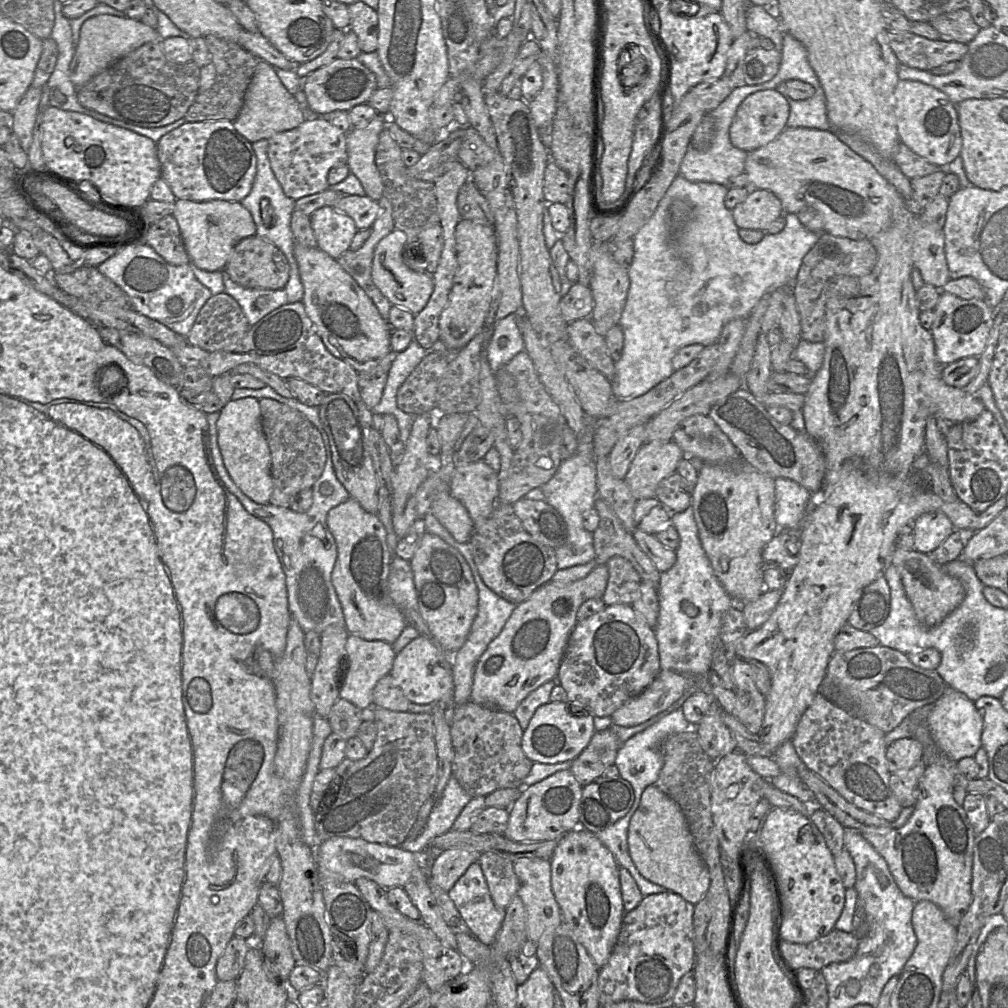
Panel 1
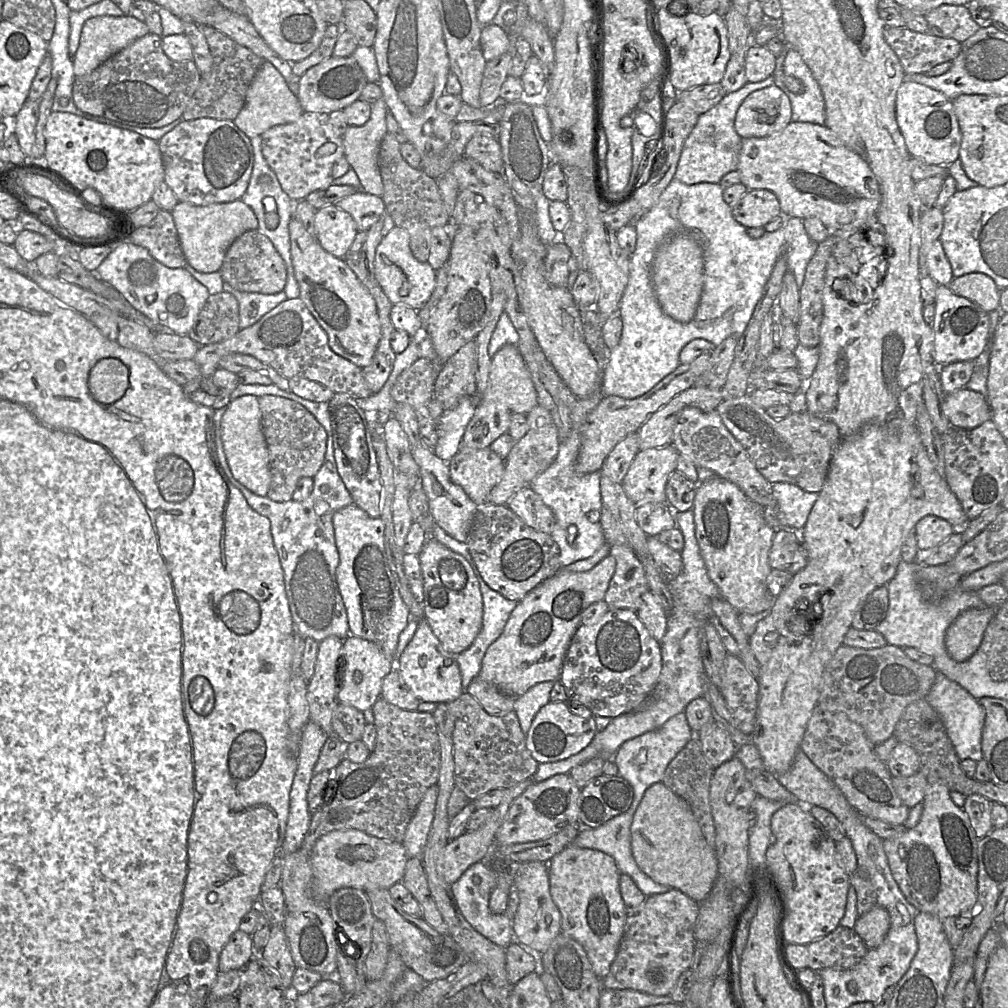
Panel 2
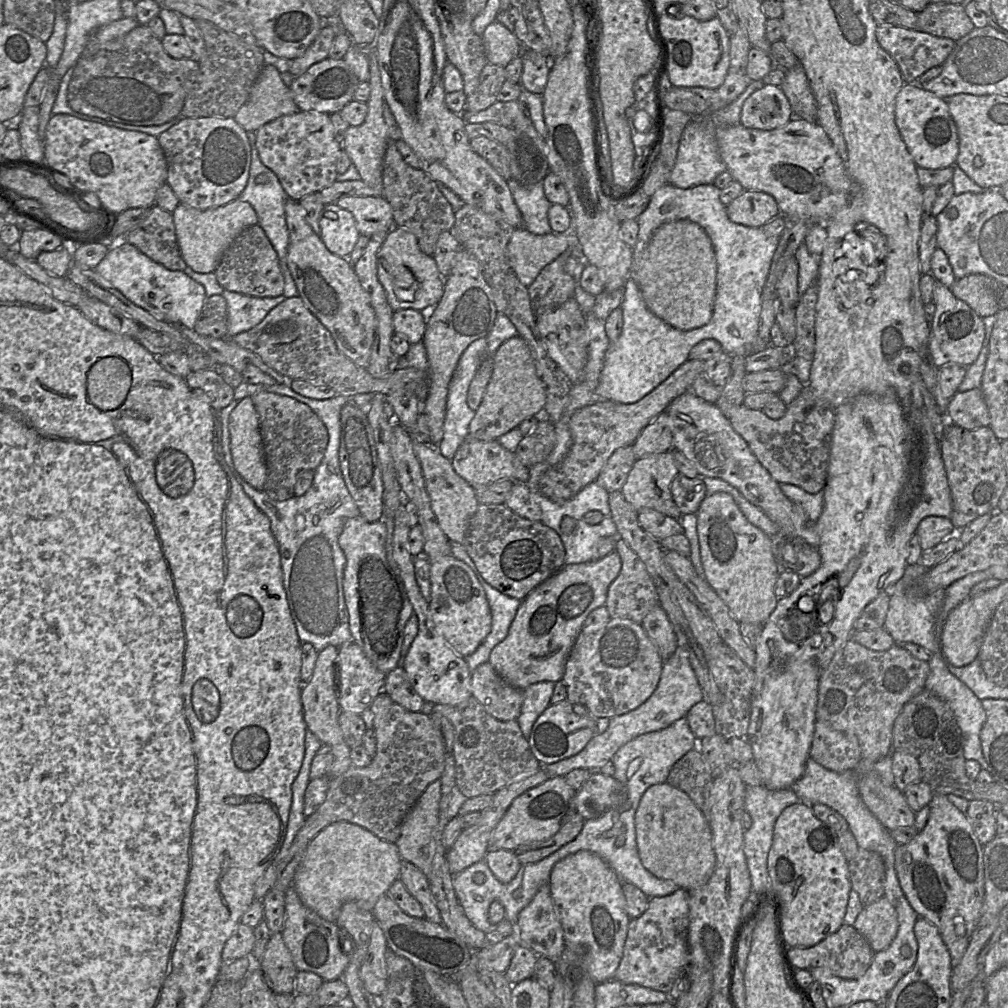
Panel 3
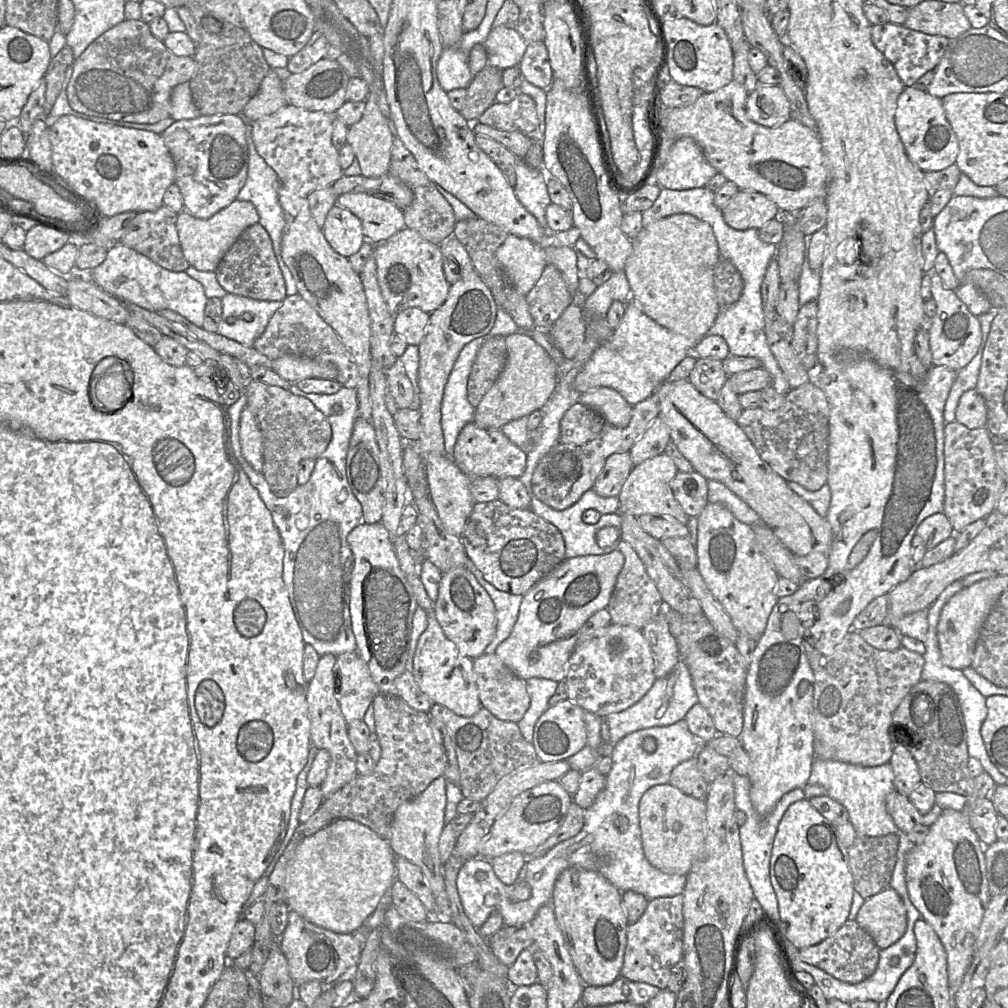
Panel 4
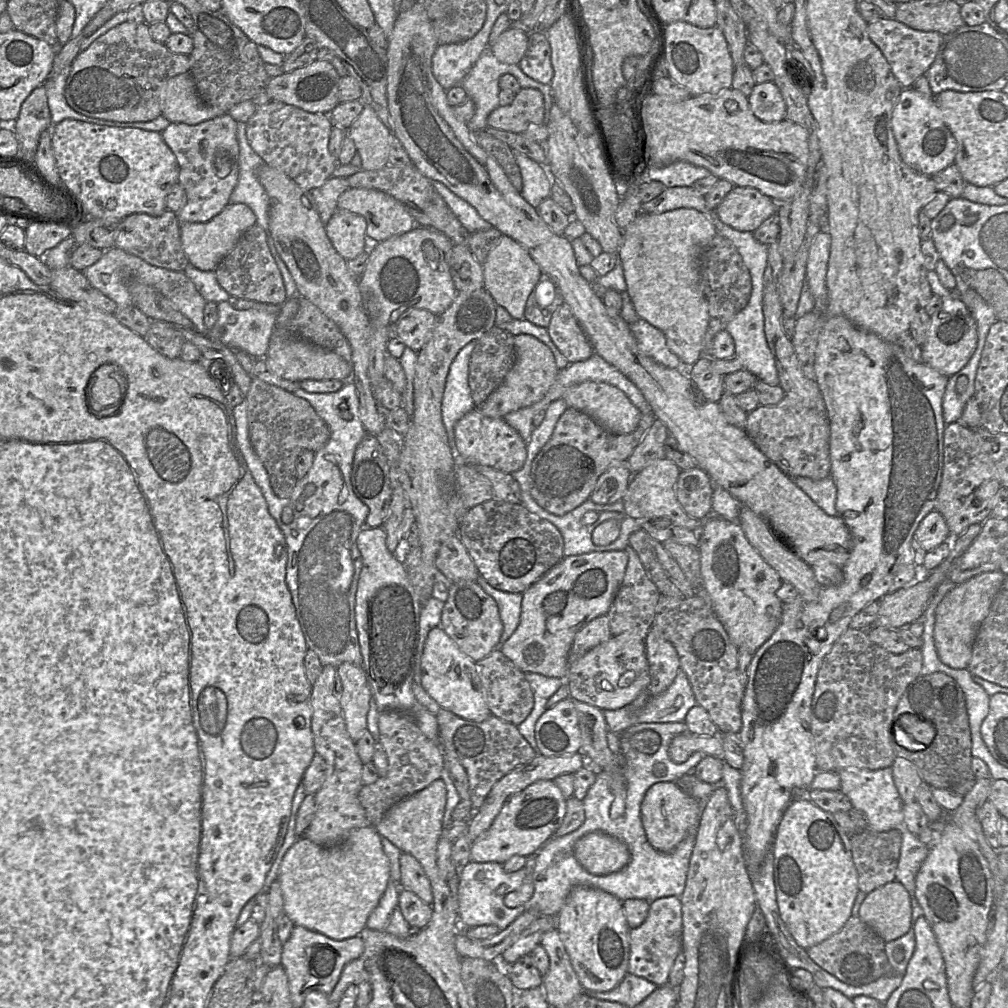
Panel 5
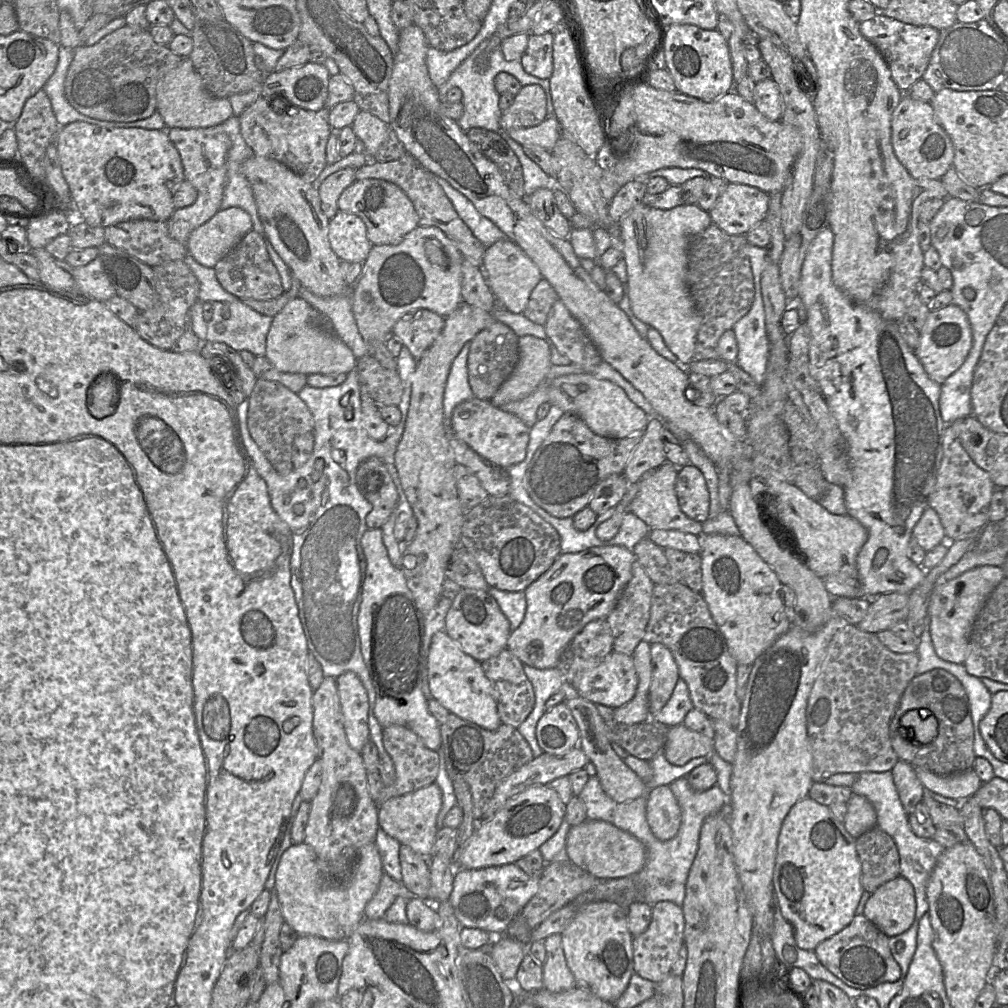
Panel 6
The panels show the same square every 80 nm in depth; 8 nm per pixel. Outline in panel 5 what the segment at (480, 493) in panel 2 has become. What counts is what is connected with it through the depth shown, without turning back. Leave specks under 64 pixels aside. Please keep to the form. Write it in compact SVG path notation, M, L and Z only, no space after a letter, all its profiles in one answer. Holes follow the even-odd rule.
M478 407L465 414L455 425L455 453L459 462L488 466L513 473L522 468L527 457L527 442L504 418L484 416Z

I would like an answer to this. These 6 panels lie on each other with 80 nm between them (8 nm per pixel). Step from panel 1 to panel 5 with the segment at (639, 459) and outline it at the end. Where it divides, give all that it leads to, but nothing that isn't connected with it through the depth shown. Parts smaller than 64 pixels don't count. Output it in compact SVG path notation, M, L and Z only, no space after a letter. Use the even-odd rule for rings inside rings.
M665 457L635 473L622 498L624 516L636 520L667 518L675 526L694 531L702 521L687 515L676 498L675 485L680 472L679 467Z

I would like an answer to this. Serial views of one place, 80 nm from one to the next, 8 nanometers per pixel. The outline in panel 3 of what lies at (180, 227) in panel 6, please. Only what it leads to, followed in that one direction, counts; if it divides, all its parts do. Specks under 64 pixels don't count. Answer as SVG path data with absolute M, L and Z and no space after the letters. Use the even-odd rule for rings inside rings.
M182 118L161 133L158 142L167 162L167 180L180 203L198 210L225 205L245 189L251 165L247 131L234 118Z

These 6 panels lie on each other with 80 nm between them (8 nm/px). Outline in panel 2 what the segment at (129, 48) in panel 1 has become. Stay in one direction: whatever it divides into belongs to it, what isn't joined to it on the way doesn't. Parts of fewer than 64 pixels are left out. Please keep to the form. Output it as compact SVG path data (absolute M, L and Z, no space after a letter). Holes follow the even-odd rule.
M130 15L89 18L82 27L79 46L72 60L74 75L83 76L92 72L111 56L148 33L147 25Z

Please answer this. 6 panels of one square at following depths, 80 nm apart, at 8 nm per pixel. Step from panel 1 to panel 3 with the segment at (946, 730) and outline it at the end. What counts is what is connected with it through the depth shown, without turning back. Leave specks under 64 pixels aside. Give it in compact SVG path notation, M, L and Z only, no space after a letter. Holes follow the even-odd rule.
M941 652L930 655L928 665L930 672L925 683L925 689L945 701L951 708L962 733L964 758L966 760L976 760L982 769L988 771L988 764L983 756L980 741L980 731L986 720L986 712L983 709L981 700L966 684L949 671L948 663L945 661Z

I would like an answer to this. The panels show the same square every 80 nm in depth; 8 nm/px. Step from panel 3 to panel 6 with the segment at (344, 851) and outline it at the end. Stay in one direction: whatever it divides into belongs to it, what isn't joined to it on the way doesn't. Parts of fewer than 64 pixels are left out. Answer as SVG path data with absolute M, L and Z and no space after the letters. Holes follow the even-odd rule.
M302 842L292 844L283 853L276 872L274 891L281 905L284 922L299 936L347 940L365 919L365 907L377 892L383 873L380 853L374 842L359 850L348 879L335 883L323 874L313 848Z

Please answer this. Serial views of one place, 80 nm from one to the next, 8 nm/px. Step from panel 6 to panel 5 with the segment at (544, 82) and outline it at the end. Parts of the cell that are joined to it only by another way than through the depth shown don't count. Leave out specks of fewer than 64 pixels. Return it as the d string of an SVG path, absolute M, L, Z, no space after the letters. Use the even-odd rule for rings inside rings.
M487 49L477 60L477 62L474 64L474 66L471 68L471 70L468 72L468 74L463 78L460 84L466 93L467 96L469 96L476 107L475 114L471 118L471 120L467 123L469 129L471 131L475 130L486 130L488 125L488 117L490 113L495 110L497 107L500 106L499 104L499 92L500 92L500 86L499 86L499 79L502 75L510 73L513 76L515 76L521 86L521 88L535 88L538 89L544 97L544 108L545 108L545 115L544 115L544 123L548 124L549 118L550 118L550 110L553 106L554 97L551 91L550 84L543 84L540 83L529 76L527 76L522 69L519 67L519 64L506 64L502 63Z

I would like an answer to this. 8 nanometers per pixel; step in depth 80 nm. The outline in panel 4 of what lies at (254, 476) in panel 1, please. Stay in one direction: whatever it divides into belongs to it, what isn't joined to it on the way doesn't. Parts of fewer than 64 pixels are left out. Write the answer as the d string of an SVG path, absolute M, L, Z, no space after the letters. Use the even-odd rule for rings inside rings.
M246 406L241 412L239 436L243 457L255 471L262 472L262 435L253 413Z

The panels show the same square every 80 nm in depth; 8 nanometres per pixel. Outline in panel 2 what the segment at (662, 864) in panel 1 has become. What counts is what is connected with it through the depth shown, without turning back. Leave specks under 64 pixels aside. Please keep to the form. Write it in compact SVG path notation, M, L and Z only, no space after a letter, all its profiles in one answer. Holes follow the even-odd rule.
M662 782L648 787L634 813L630 834L632 855L642 872L698 903L707 897L718 875L717 857L683 798Z

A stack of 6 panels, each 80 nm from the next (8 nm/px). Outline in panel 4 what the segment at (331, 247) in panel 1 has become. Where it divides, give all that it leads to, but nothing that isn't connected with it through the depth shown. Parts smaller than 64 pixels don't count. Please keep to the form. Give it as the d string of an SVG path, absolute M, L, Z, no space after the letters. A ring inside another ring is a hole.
M338 204L329 211L323 232L331 247L348 259L358 253L365 241L362 221Z

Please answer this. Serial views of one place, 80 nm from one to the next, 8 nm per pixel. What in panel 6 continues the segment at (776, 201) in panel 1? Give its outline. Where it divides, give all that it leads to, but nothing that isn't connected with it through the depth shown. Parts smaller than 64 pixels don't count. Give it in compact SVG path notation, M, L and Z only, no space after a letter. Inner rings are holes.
M729 183L709 216L727 234L746 235L765 220L768 208L769 194L746 184Z

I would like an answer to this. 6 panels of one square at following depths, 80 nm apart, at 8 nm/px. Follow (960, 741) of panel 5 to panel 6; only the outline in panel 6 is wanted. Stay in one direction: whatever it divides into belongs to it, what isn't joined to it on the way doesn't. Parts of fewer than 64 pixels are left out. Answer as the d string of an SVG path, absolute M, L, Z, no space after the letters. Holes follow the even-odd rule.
M934 669L916 675L903 692L900 703L889 725L891 746L899 760L920 767L938 776L949 776L973 769L976 758L973 751L973 723L967 694L962 684L943 669ZM909 710L926 710L938 722L936 738L929 744L915 745L899 733L900 718Z

